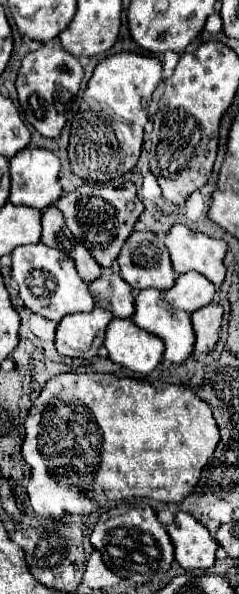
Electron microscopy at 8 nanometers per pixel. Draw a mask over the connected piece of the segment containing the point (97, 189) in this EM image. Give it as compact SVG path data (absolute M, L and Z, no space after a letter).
M126 181L122 187L112 185L96 185L96 183L84 183L76 191L62 195L56 201L56 207L64 213L66 225L72 231L72 235L92 253L92 257L98 261L100 267L108 269L112 261L118 257L126 237L134 231L134 223L142 213L142 203L136 197L134 183Z

